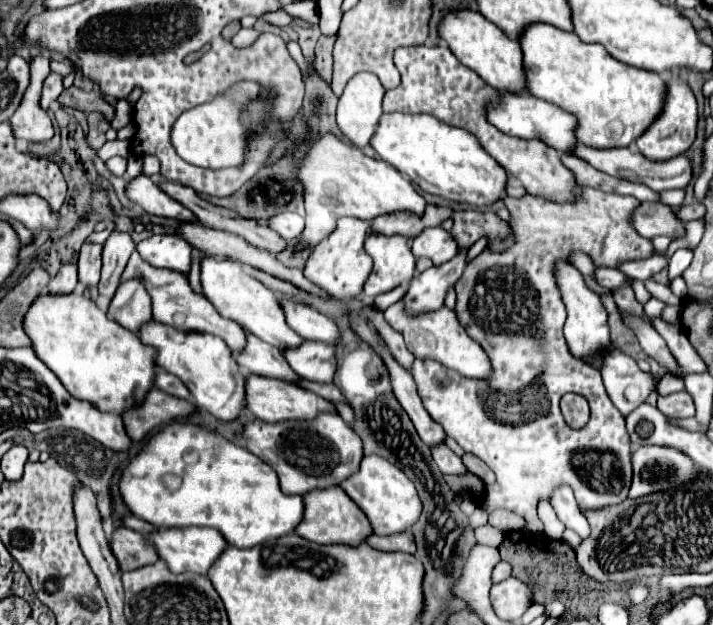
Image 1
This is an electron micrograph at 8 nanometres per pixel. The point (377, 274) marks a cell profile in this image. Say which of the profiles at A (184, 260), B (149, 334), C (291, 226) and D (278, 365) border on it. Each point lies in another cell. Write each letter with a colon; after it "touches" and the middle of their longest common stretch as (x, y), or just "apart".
A: apart
B: apart
C: apart
D: apart

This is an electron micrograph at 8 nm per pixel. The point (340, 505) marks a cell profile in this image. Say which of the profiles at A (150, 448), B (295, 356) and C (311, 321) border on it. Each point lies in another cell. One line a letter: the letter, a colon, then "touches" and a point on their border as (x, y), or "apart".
A: touches (302, 516)
B: apart
C: apart

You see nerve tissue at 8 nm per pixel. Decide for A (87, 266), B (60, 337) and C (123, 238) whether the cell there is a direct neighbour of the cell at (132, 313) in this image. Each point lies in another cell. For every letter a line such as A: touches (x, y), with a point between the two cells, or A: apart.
A: apart
B: touches (119, 323)
C: touches (115, 291)

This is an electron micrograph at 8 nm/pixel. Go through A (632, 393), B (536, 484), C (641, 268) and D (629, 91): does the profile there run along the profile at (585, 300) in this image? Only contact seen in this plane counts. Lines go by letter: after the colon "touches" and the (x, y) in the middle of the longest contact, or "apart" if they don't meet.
A: touches (602, 348)
B: touches (565, 310)
C: apart
D: apart

